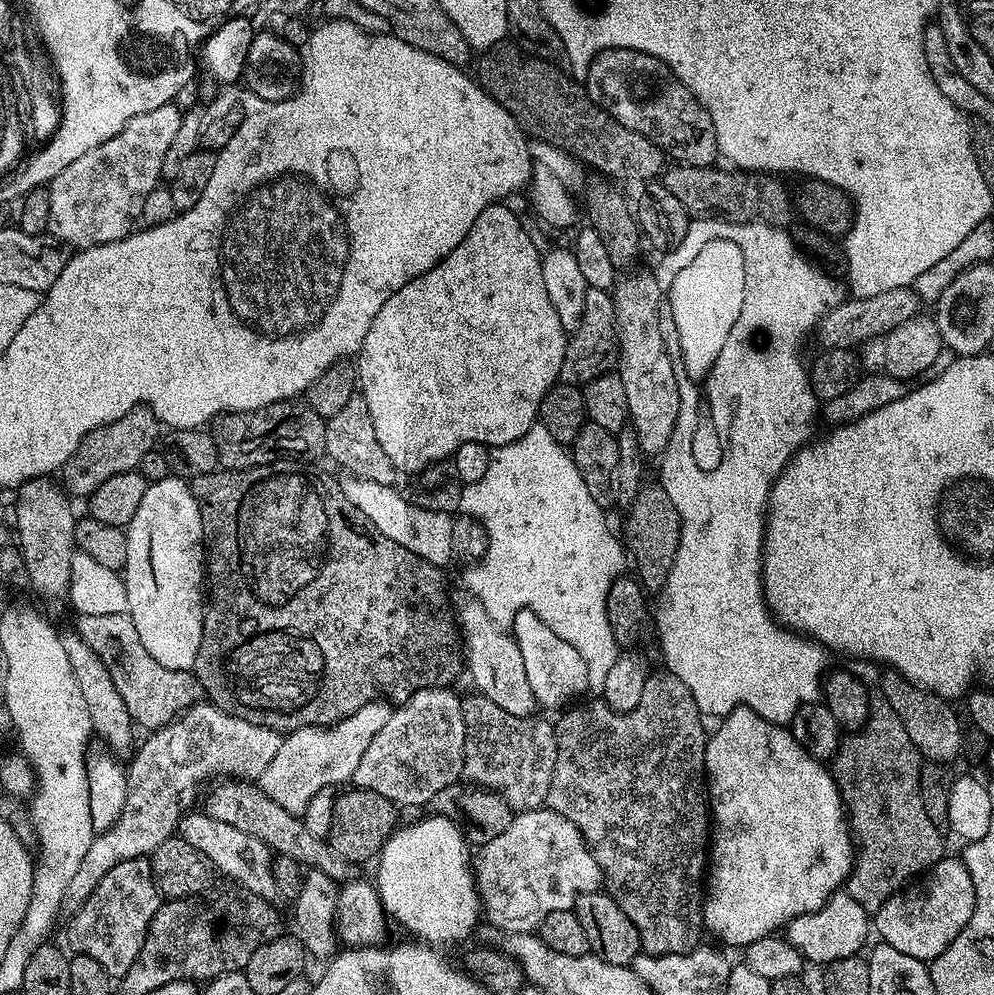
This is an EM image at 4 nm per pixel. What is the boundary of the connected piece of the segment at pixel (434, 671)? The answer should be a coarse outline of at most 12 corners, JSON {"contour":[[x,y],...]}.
{"contour":[[316,466],[191,477],[194,675],[287,734],[455,685],[445,569]]}

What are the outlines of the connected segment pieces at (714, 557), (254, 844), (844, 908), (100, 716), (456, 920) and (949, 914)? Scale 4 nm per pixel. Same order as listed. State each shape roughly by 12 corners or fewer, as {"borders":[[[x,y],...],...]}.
{"borders":[[[784,228],[667,253],[680,515],[664,656],[705,717],[791,725],[829,653],[764,598],[841,303]],[[192,810],[179,835],[233,885],[275,901],[274,853]],[[838,890],[786,925],[809,965],[850,958],[870,914]],[[65,635],[93,733],[131,757],[134,721],[98,654]],[[457,821],[397,827],[375,861],[380,905],[420,940],[482,920]],[[946,856],[891,896],[883,943],[931,962],[975,905],[963,859]]]}

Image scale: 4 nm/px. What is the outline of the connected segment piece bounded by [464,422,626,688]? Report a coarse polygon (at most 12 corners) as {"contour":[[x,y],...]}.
{"contour":[[537,422],[464,489],[490,615],[550,618],[603,685],[626,548]]}

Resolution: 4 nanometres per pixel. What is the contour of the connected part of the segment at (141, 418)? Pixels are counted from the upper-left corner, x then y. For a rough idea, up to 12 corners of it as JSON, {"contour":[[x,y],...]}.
{"contour":[[147,406],[94,430],[62,469],[64,491],[87,498],[137,471],[157,447]]}

